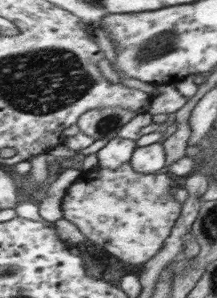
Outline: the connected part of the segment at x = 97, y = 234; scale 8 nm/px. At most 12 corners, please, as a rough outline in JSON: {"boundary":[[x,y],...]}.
{"boundary":[[84,171],[64,218],[124,264],[162,251],[182,203],[167,171]]}

